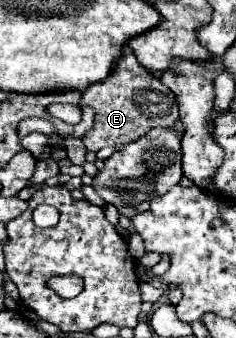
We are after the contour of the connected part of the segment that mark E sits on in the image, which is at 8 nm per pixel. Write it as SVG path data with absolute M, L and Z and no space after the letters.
M129 46L121 50L111 74L103 82L93 84L83 92L83 100L95 110L95 124L83 138L85 148L91 152L97 152L105 146L119 148L121 144L135 142L141 138L141 134L147 134L153 128L173 128L179 122L175 94L137 62Z

